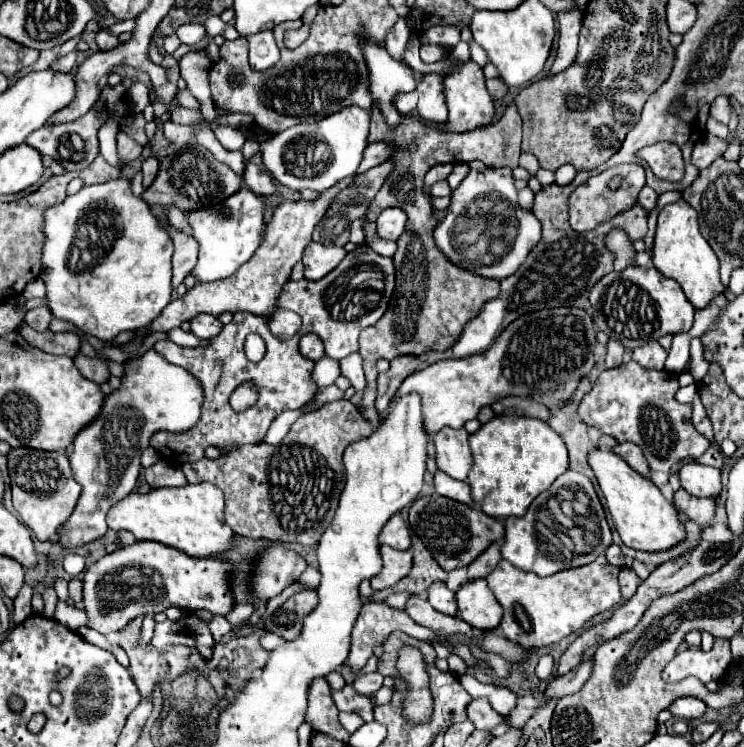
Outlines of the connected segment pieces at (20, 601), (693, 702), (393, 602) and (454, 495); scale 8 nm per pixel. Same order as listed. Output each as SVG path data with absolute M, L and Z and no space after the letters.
M24 585L18 593L18 597L14 599L14 623L22 623L24 619L28 619L32 615L32 607L30 607L30 599L32 599L32 589L28 585Z
M680 697L670 707L670 713L680 719L698 719L706 711L706 703L696 697Z
M402 591L402 593L394 593L394 595L386 597L384 603L386 603L388 607L392 607L392 609L400 609L400 611L404 611L404 607L406 607L406 603L408 603L408 597L410 597L410 593Z
M436 473L434 475L434 485L436 485L436 493L448 499L454 499L458 503L466 503L472 505L472 497L470 497L470 487L464 481L456 481L452 477L448 477L446 473Z

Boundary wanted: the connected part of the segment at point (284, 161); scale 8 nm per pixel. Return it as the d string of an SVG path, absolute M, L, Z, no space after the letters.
M344 107L318 123L300 123L276 133L272 139L260 143L260 151L266 169L280 185L286 185L294 191L314 189L322 193L338 181L356 175L362 153L368 145L368 129L370 111L360 107Z

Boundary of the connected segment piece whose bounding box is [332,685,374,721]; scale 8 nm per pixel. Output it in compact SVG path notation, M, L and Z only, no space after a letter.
M346 685L342 691L332 691L332 699L340 712L358 713L364 721L372 721L372 703L370 697L358 693L352 685Z

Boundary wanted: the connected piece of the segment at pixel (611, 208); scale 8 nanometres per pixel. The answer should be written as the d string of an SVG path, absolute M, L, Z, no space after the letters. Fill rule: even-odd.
M636 163L632 165L618 165L610 171L604 171L596 177L590 177L584 185L580 185L572 195L570 195L570 201L568 201L568 213L570 213L570 225L574 231L578 233L586 233L586 231L592 231L596 229L600 223L612 219L614 215L622 213L622 211L628 211L630 207L636 205L636 197L640 193L640 189L644 187L644 169ZM610 173L624 173L624 179L620 183L620 187L616 191L610 191L608 189L608 181L610 181Z

